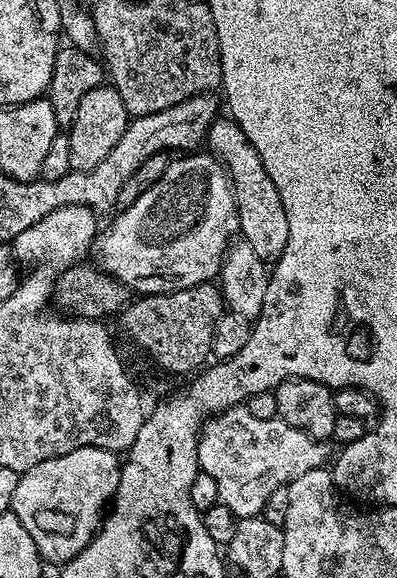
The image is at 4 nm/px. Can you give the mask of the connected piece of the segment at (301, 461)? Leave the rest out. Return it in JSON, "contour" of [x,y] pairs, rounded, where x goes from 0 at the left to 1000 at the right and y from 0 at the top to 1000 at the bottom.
{"contour":[[[615,702],[567,706],[544,720],[531,720],[504,742],[499,756],[499,806],[506,815],[544,827],[544,848],[554,870],[574,875],[594,894],[655,893],[685,848],[723,843],[746,827],[793,817],[821,798],[824,763],[798,761],[698,723],[668,727],[625,716]]]}

